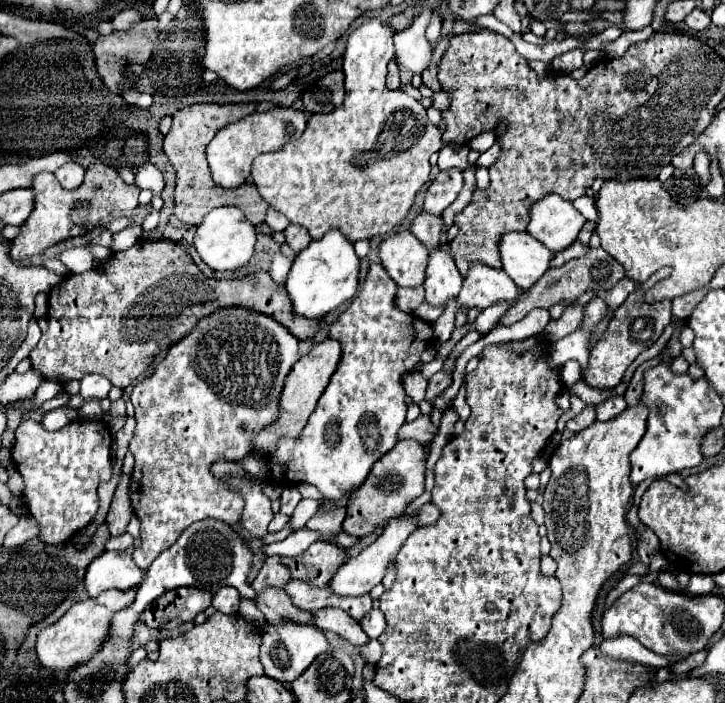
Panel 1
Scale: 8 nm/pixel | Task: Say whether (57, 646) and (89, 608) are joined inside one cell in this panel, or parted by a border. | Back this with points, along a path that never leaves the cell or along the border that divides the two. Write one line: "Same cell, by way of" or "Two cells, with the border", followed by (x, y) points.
Same cell, by way of (71, 645)

